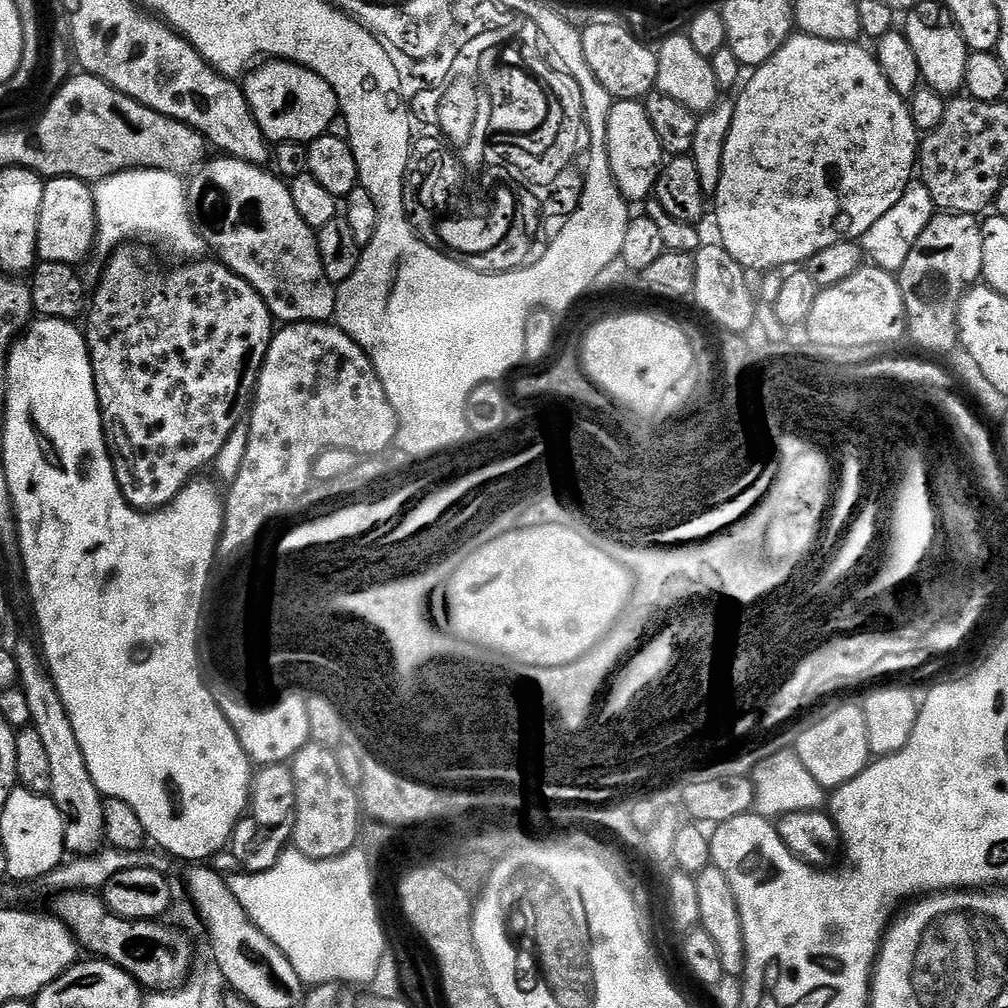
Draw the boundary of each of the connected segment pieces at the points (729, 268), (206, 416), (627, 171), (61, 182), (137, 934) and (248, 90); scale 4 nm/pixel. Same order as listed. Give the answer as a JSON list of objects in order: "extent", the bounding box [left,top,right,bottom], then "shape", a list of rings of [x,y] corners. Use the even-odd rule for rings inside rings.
[{"extent":[691,242,758,334],"shape":[[[719,242],[701,243],[701,246],[694,253],[694,282],[691,295],[696,298],[696,304],[728,334],[739,334],[745,332],[754,322],[758,314],[756,300],[752,297],[752,288],[748,285],[749,273]]]},{"extent":[86,242,274,512],"shape":[[[129,242],[121,244],[115,252],[107,257],[108,265],[96,284],[96,293],[91,293],[90,307],[86,312],[86,339],[88,342],[88,353],[92,359],[94,370],[94,382],[96,393],[100,403],[100,417],[104,423],[104,437],[108,443],[108,450],[112,453],[112,465],[118,486],[131,508],[138,508],[142,512],[153,512],[156,508],[165,508],[174,498],[178,498],[185,486],[193,478],[211,465],[216,459],[218,450],[230,438],[230,430],[238,426],[240,420],[245,419],[250,408],[250,401],[256,386],[256,380],[260,377],[260,367],[264,364],[264,356],[274,335],[274,317],[266,302],[238,274],[234,274],[225,264],[208,260],[209,258],[196,258],[191,262],[184,262],[181,268],[173,272],[148,272],[152,260],[141,243]]]},{"extent":[606,100,666,202],"shape":[[[617,100],[606,118],[606,150],[614,182],[618,190],[629,202],[644,202],[656,191],[660,169],[666,160],[664,148],[650,126],[650,114],[646,114],[639,100]]]},{"extent":[36,176,96,266],"shape":[[[53,176],[45,183],[42,194],[42,214],[38,218],[38,246],[36,254],[40,260],[62,262],[73,266],[87,258],[96,248],[96,207],[92,188],[85,181],[73,176]]]},{"extent":[54,892,192,992],"shape":[[[62,892],[55,900],[54,916],[72,931],[77,945],[93,957],[103,958],[129,972],[142,989],[170,992],[189,979],[192,944],[178,929],[167,928],[164,922],[155,920],[124,920],[115,916],[104,905],[103,895],[96,892]]]},{"extent":[242,59,340,142],"shape":[[[269,59],[253,67],[243,77],[242,87],[250,102],[250,110],[269,142],[311,142],[325,135],[335,120],[337,123],[340,103],[330,82],[326,82],[321,76],[314,74],[314,70],[304,68],[301,64],[292,64],[289,60]]]}]

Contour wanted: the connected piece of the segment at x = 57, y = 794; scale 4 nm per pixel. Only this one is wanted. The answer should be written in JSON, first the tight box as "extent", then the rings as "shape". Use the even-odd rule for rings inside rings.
{"extent":[12,639,105,856],"shape":[[[20,639],[12,646],[12,653],[15,658],[18,686],[30,710],[30,726],[41,735],[49,758],[51,780],[49,797],[62,816],[65,851],[72,856],[89,856],[99,851],[105,843],[104,798],[86,770],[85,759],[82,758],[82,750],[78,746],[78,738],[74,735],[69,715],[66,714],[56,684],[47,671],[35,641]]]}

